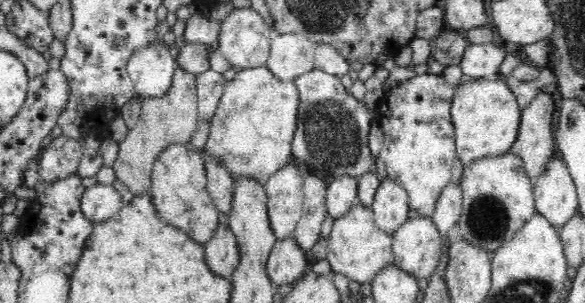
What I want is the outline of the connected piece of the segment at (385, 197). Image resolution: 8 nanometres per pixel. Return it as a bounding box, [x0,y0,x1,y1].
[369,180,409,234]

